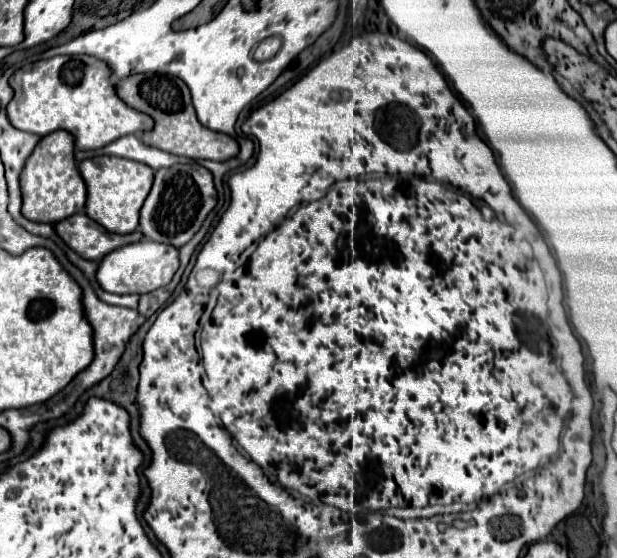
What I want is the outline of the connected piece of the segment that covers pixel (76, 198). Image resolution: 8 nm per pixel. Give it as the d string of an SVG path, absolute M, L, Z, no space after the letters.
M55 130L39 140L31 156L27 158L23 172L21 172L21 196L23 206L21 214L27 220L33 222L49 222L57 224L57 220L63 220L65 216L73 216L77 212L83 212L85 208L85 182L77 170L75 158L73 158L73 136L65 130Z

